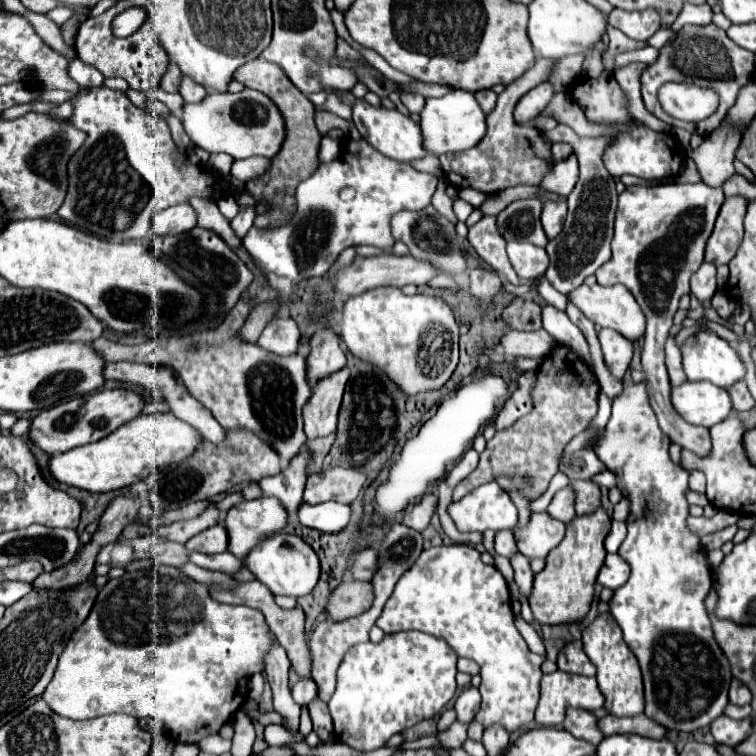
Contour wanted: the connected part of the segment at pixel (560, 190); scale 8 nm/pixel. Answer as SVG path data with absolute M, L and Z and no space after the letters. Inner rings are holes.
M574 153L566 158L560 160L540 182L540 186L548 192L560 194L560 196L568 196L572 192L572 188L576 185L578 180L578 164Z

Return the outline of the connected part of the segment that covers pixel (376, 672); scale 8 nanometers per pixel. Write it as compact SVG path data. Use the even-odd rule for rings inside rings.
M414 630L386 634L384 640L378 644L364 642L352 646L338 668L336 692L328 702L328 710L334 720L336 740L348 744L358 752L376 750L384 746L390 736L438 714L456 692L456 660L456 652L444 640Z

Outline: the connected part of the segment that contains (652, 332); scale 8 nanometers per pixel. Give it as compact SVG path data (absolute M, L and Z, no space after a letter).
M704 182L628 186L618 198L618 212L612 238L612 258L596 270L600 286L624 284L646 316L646 338L642 346L642 372L650 406L664 434L674 444L706 456L712 448L710 432L704 426L684 422L670 402L670 380L664 364L664 344L678 310L678 300L690 292L690 276L704 260L704 246L712 234L724 192Z

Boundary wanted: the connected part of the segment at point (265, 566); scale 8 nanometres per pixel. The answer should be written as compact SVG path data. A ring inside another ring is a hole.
M284 532L262 538L246 554L244 566L262 584L266 584L272 594L286 594L286 596L294 596L294 598L310 594L320 578L320 560L318 560L318 554L312 550L312 546L306 544L304 538L300 538L296 534L284 534Z

